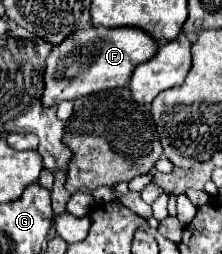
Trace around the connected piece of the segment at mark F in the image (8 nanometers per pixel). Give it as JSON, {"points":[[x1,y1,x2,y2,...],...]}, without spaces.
{"points":[[89,27,69,35,61,45,53,47,47,57,47,69,43,75,45,91,43,105,53,107,61,101,75,101,89,93,99,93,105,89,125,87,131,79,133,69,155,55,155,41,151,41,141,29,105,29]]}

